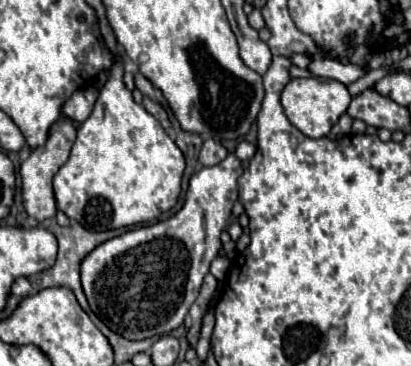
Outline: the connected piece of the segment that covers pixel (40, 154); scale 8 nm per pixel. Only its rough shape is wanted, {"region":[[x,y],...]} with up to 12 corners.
{"region":[[73,119],[49,129],[21,163],[23,205],[43,223],[57,213],[51,181],[77,137]]}

